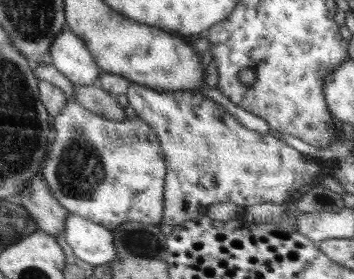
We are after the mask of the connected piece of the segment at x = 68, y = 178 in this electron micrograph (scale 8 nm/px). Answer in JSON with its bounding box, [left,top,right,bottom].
[40,101,167,231]

